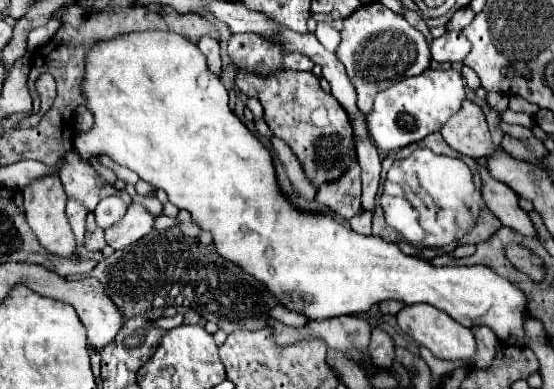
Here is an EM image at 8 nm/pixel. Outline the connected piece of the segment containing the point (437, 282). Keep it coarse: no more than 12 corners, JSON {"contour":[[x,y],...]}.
{"contour":[[172,32],[94,44],[108,154],[308,320],[426,302],[524,344],[526,296],[296,208]]}

